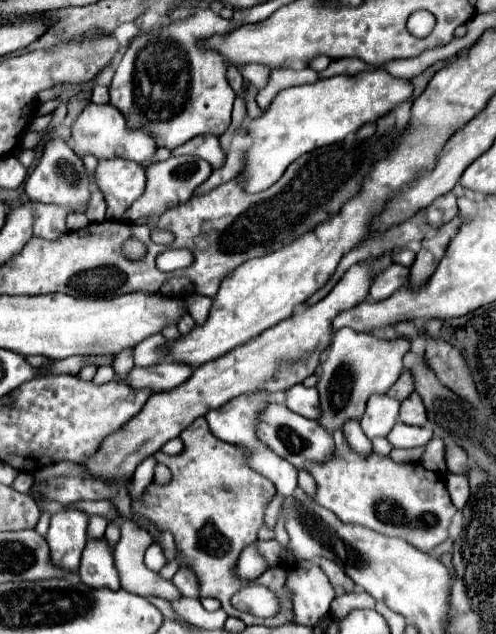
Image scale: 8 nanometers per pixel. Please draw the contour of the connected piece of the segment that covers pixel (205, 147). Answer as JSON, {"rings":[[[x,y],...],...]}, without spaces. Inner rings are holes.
{"rings":[[[198,135],[190,139],[190,143],[184,143],[172,151],[174,155],[198,155],[206,159],[212,169],[220,169],[224,165],[224,151],[218,143],[218,137],[214,135]]]}

